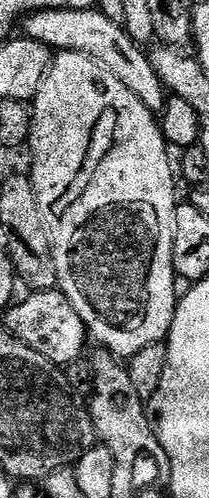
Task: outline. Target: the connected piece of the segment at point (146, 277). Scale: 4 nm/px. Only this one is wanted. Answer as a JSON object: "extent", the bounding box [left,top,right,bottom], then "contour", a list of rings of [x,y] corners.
{"extent":[27,51,178,357],"contour":[[[61,51],[61,52],[59,52],[59,54],[57,54],[57,55],[56,55],[56,56],[55,56],[55,59],[54,59],[54,62],[53,62],[53,64],[52,64],[52,66],[51,66],[51,67],[49,67],[49,69],[48,69],[48,76],[47,76],[47,77],[45,77],[45,78],[44,78],[44,80],[43,80],[43,81],[42,81],[42,85],[41,85],[41,86],[40,86],[40,88],[39,88],[39,89],[38,89],[38,93],[37,93],[37,94],[36,94],[36,97],[35,97],[35,100],[34,100],[34,102],[33,102],[33,103],[32,103],[32,104],[31,104],[31,109],[32,109],[32,134],[31,134],[31,135],[29,135],[29,136],[28,136],[28,142],[27,142],[27,146],[28,146],[28,147],[29,147],[29,148],[31,148],[31,147],[32,147],[32,171],[31,171],[31,170],[30,170],[30,178],[31,178],[31,181],[32,181],[32,184],[33,184],[33,185],[34,185],[34,189],[35,189],[35,190],[36,190],[36,196],[37,196],[37,197],[38,197],[38,205],[42,205],[42,217],[46,217],[46,225],[47,225],[47,226],[48,226],[48,228],[49,228],[49,229],[50,229],[50,237],[51,237],[51,238],[52,238],[52,252],[53,252],[53,253],[54,253],[54,261],[55,261],[55,262],[56,262],[56,268],[57,268],[57,269],[58,269],[58,277],[57,277],[57,278],[56,278],[56,282],[57,282],[57,284],[58,284],[58,287],[59,287],[59,290],[61,290],[61,291],[63,291],[63,293],[64,293],[64,295],[65,295],[65,296],[66,296],[66,297],[67,297],[67,298],[68,298],[68,300],[69,300],[69,301],[70,301],[70,305],[74,305],[74,309],[78,309],[78,317],[82,317],[82,321],[83,321],[83,322],[84,322],[84,323],[85,323],[85,325],[87,325],[87,326],[88,326],[88,334],[89,334],[89,336],[91,336],[91,338],[92,338],[92,339],[93,339],[93,340],[95,340],[95,342],[96,342],[96,339],[97,339],[97,341],[98,341],[98,342],[100,342],[100,344],[99,344],[99,346],[100,346],[100,347],[101,347],[101,348],[104,348],[104,349],[107,349],[107,350],[108,350],[108,351],[110,351],[110,352],[111,352],[111,353],[112,353],[112,355],[113,355],[113,356],[116,356],[116,357],[123,357],[123,356],[122,356],[122,355],[125,355],[125,357],[131,357],[131,356],[133,356],[133,355],[137,355],[137,353],[138,353],[138,352],[140,352],[140,351],[141,351],[141,350],[142,350],[142,349],[146,349],[146,348],[147,348],[147,347],[149,347],[149,346],[150,346],[150,345],[154,345],[154,344],[155,344],[155,343],[164,343],[164,342],[165,342],[165,340],[167,340],[167,338],[168,338],[168,333],[169,333],[169,331],[171,331],[171,329],[172,329],[172,322],[173,322],[173,321],[174,321],[174,317],[175,317],[175,316],[176,316],[176,308],[177,308],[177,306],[178,306],[178,292],[177,292],[177,291],[176,291],[176,289],[175,289],[175,279],[176,279],[176,277],[177,277],[177,273],[176,273],[176,266],[175,266],[175,265],[174,265],[174,233],[175,233],[175,232],[176,232],[176,209],[177,209],[177,206],[178,206],[178,198],[177,198],[177,199],[176,199],[176,179],[177,179],[177,183],[178,183],[178,175],[177,175],[177,172],[176,172],[176,171],[175,171],[175,170],[174,170],[174,163],[173,163],[173,167],[172,167],[172,159],[171,159],[171,157],[170,157],[170,156],[168,156],[168,151],[169,151],[169,152],[170,152],[170,144],[168,144],[168,143],[167,143],[167,142],[166,142],[166,141],[165,141],[165,139],[164,139],[164,135],[163,135],[163,133],[162,133],[162,132],[160,132],[160,124],[159,124],[159,122],[158,122],[158,119],[157,119],[157,116],[156,116],[156,115],[155,115],[155,114],[154,114],[154,113],[153,113],[153,111],[151,111],[151,109],[149,109],[149,107],[147,107],[147,106],[146,106],[146,105],[142,105],[142,101],[141,101],[141,100],[140,100],[140,99],[139,99],[139,98],[138,98],[138,97],[134,97],[134,93],[130,93],[130,89],[126,89],[126,85],[122,85],[122,81],[118,81],[118,77],[114,77],[114,73],[110,73],[110,69],[106,69],[106,68],[105,68],[105,67],[103,67],[103,65],[101,65],[101,63],[99,63],[99,61],[98,61],[98,60],[97,60],[97,59],[92,59],[92,58],[90,58],[90,56],[89,56],[89,55],[83,55],[83,54],[82,54],[82,53],[78,53],[78,52],[77,52],[77,51]]]}

